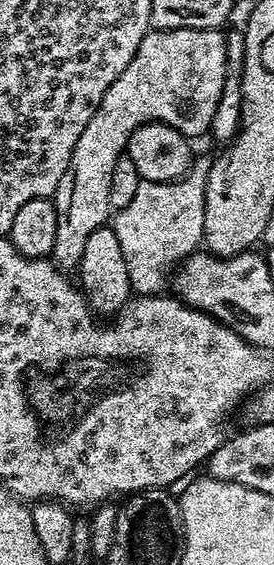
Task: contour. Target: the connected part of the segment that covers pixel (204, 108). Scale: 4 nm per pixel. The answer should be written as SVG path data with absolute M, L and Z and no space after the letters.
M179 28L178 30L150 29L143 36L131 64L123 68L123 72L107 88L95 116L83 128L83 136L79 136L79 144L75 144L75 152L71 152L71 160L67 164L67 172L63 172L63 180L59 180L59 188L55 195L59 228L55 228L55 248L51 258L60 270L73 272L81 265L83 248L91 232L95 228L106 225L110 221L111 211L111 172L115 168L115 160L126 153L131 132L148 122L162 122L190 140L196 140L200 134L209 134L209 125L215 116L215 108L219 108L219 96L225 83L225 65L229 62L226 35L221 30L196 30L195 28Z

